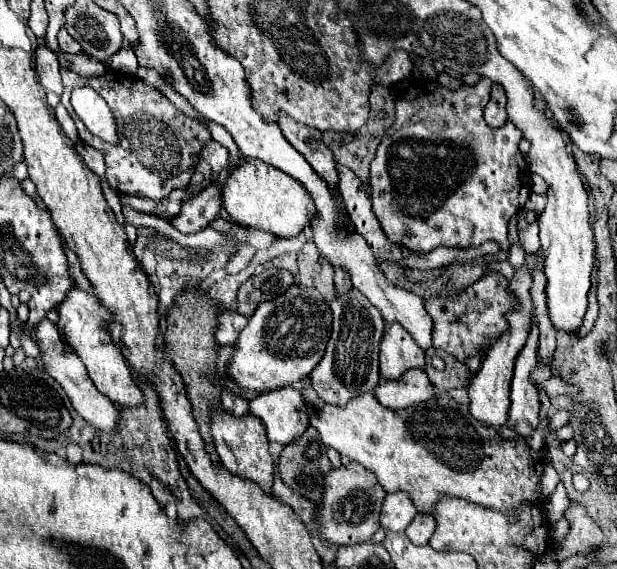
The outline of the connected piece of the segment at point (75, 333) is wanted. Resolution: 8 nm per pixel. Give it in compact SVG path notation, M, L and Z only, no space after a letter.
M74 286L68 292L68 298L58 306L58 314L60 314L60 322L58 322L58 330L64 336L64 340L76 350L76 354L80 356L80 360L84 362L90 380L94 382L94 386L108 396L114 404L122 406L122 408L138 408L144 404L144 394L140 390L140 386L136 384L134 376L132 376L132 368L128 364L128 360L124 358L120 346L112 340L110 332L108 332L108 324L112 322L112 314L96 302L92 292L84 292L78 286Z

